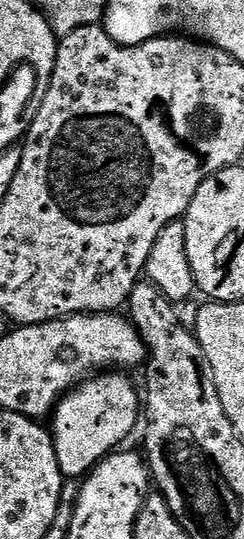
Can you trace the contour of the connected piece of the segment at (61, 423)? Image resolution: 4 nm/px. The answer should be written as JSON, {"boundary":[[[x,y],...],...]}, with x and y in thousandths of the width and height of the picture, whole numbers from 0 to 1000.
{"boundary":[[[393,692],[246,737],[205,772],[205,798],[238,870],[266,891],[311,892],[463,842],[582,777],[582,733],[508,692]]]}

